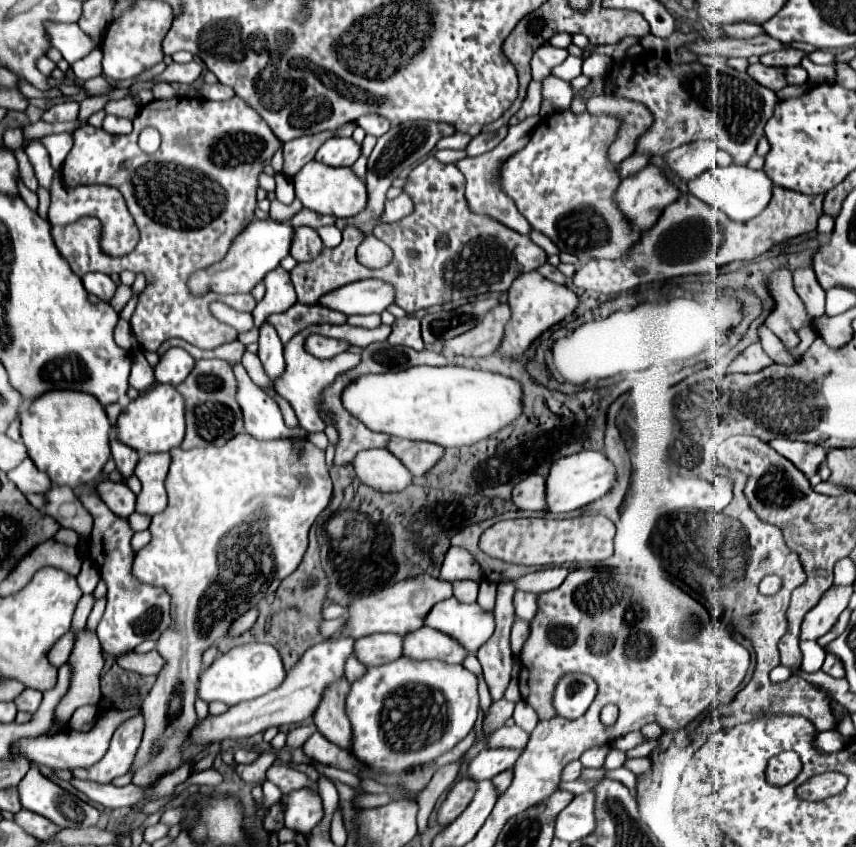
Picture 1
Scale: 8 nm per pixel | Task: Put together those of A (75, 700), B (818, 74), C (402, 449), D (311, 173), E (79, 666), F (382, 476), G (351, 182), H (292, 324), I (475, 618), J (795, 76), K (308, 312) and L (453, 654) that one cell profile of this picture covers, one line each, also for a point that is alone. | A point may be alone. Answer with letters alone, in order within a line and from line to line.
A E
B
C
D G
F
H K
I
J
L

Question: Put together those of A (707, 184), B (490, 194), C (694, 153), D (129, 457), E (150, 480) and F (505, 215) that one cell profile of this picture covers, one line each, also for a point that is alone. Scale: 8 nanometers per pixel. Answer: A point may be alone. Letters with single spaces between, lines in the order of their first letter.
A
B F
C
D
E

